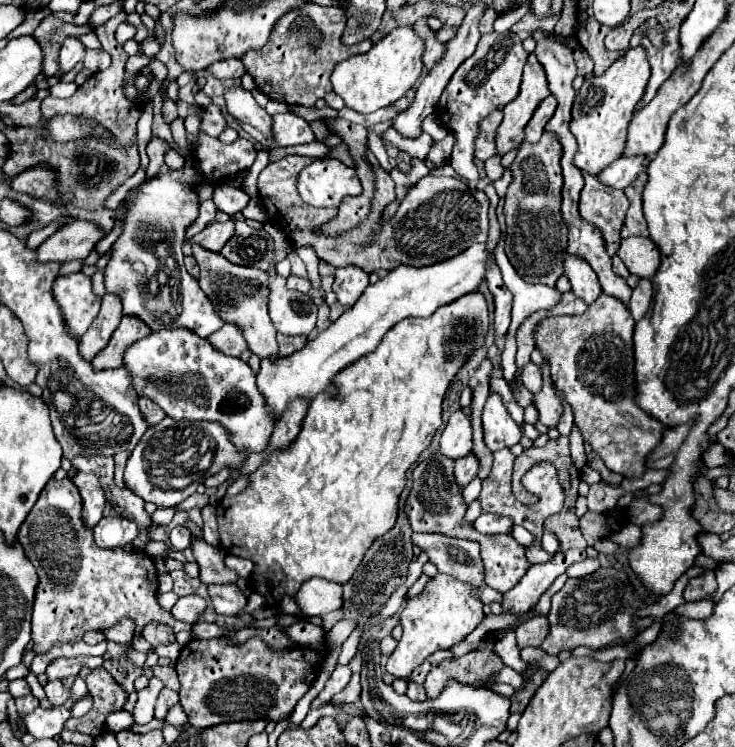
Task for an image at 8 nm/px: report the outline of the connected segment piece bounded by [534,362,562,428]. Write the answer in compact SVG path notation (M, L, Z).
M544 362L540 366L540 372L542 372L542 390L536 392L534 396L534 406L538 408L540 412L540 422L546 424L548 428L556 428L560 416L562 416L562 400L552 384L552 378L550 378L550 366L548 362Z

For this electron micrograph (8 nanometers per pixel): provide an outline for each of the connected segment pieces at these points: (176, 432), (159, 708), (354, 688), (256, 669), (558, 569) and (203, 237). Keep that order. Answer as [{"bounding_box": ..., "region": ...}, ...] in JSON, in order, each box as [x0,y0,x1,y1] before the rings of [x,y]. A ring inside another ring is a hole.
[{"bounding_box":[124,416,246,508],"region":[[[166,416],[160,424],[150,426],[144,432],[140,444],[136,444],[132,450],[124,480],[126,486],[144,502],[152,502],[160,508],[172,508],[194,494],[200,484],[204,484],[206,472],[212,476],[224,466],[228,466],[230,472],[236,472],[244,458],[246,456],[240,456],[240,452],[232,448],[228,432],[224,432],[220,424],[172,420]]]},{"bounding_box":[154,688,178,718],"region":[[[162,688],[162,692],[158,694],[158,700],[156,700],[156,708],[154,708],[154,718],[164,718],[168,708],[178,704],[178,694],[170,688]]]},{"bounding_box":[332,673,361,704],"region":[[[353,673],[352,680],[348,685],[338,694],[334,695],[332,701],[334,704],[340,704],[341,702],[354,702],[358,700],[361,694],[360,674]]]},{"bounding_box":[176,630,330,730],"region":[[[326,630],[316,648],[296,646],[274,650],[262,638],[250,638],[242,644],[234,644],[230,638],[190,640],[176,660],[176,672],[182,684],[180,706],[188,716],[188,724],[196,730],[222,722],[258,718],[278,722],[294,710],[312,686],[326,654],[330,654]]]},{"bounding_box":[502,550,586,614],"region":[[[584,550],[558,552],[548,564],[534,564],[528,568],[524,578],[508,592],[502,594],[502,612],[504,614],[524,614],[538,604],[540,596],[552,586],[552,582],[568,570],[570,564],[582,562],[586,558]]]},{"bounding_box":[188,220,234,252],"region":[[[228,220],[228,222],[212,222],[208,224],[202,232],[198,232],[196,236],[192,236],[188,242],[190,244],[198,244],[210,252],[220,252],[220,248],[232,238],[232,232],[234,232],[234,222]]]}]

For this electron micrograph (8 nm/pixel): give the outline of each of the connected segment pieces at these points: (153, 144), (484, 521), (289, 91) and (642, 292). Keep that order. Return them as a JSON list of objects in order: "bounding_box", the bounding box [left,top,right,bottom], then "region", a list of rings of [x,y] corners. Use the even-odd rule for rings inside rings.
[{"bounding_box":[146,138,170,178],"region":[[[152,138],[146,152],[148,152],[148,158],[150,158],[150,164],[148,164],[148,178],[156,176],[160,172],[160,166],[164,164],[164,154],[170,146],[164,142],[164,140],[158,140],[158,138]]]},{"bounding_box":[474,514,512,534],"region":[[[482,514],[474,520],[474,528],[480,534],[510,534],[512,530],[512,520],[496,514]]]},{"bounding_box":[242,2,372,108],"region":[[[308,2],[300,8],[294,8],[274,24],[270,38],[262,50],[248,50],[242,56],[242,64],[246,72],[256,80],[256,86],[270,100],[314,108],[314,102],[318,98],[324,98],[324,94],[332,90],[330,86],[332,68],[340,60],[368,52],[372,48],[372,40],[364,40],[354,46],[340,44],[344,20],[346,16],[340,6],[326,8]]]},{"bounding_box":[630,278,654,320],"region":[[[642,278],[630,296],[630,312],[632,312],[634,320],[640,320],[646,314],[650,302],[652,302],[652,296],[654,296],[652,282],[648,278]]]}]

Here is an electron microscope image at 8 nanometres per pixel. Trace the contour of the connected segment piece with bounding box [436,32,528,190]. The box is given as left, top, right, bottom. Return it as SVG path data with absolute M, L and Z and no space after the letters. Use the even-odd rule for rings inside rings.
M490 32L480 38L476 52L466 58L460 68L450 78L448 86L444 88L436 114L442 122L442 126L454 134L454 150L450 154L450 166L454 172L468 182L472 190L476 190L478 184L478 170L474 166L474 140L476 140L476 124L488 112L496 110L502 104L512 102L520 92L520 80L522 80L522 68L526 64L528 52L522 48L522 40L514 32Z

